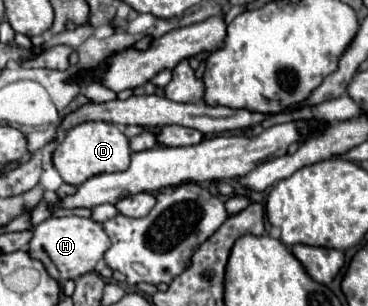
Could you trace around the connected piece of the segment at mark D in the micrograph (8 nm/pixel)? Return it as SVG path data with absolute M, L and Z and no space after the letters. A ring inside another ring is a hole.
M82 122L74 126L54 150L54 168L60 172L62 180L72 186L80 186L86 178L102 172L122 172L130 166L130 146L128 138L112 122Z

